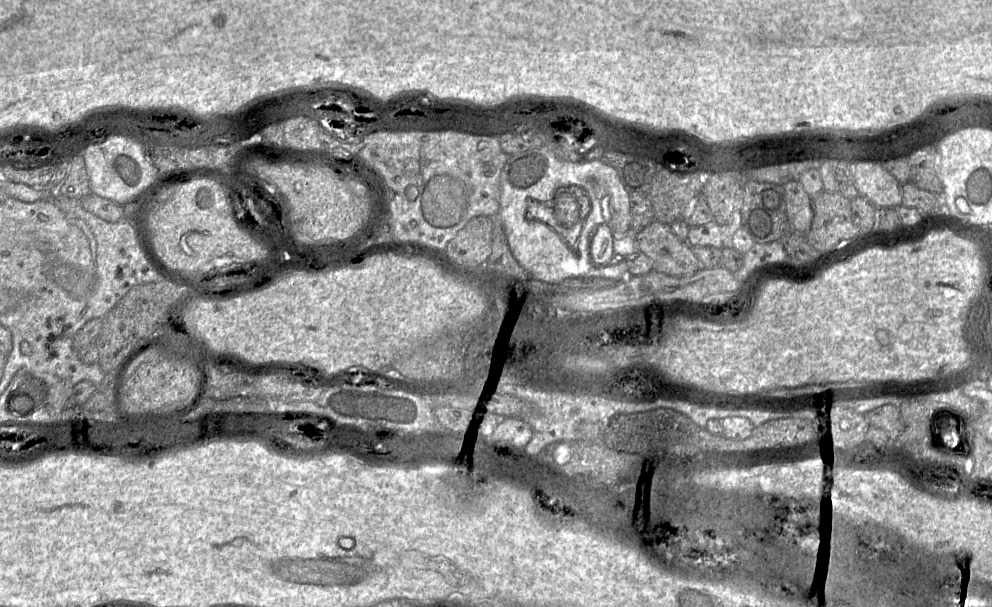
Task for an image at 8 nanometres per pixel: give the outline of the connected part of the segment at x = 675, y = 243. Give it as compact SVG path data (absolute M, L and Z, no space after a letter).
M652 221L636 235L639 249L653 261L653 270L675 277L692 276L702 264L692 248L679 239L669 224Z

